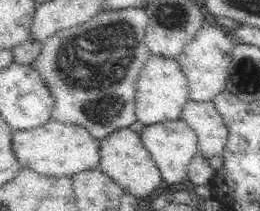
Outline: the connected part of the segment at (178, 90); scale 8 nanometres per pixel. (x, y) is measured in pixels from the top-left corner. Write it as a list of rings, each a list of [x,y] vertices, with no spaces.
[[[152,54],[144,64],[136,85],[135,114],[146,126],[182,116],[185,103],[190,100],[186,72],[176,58]]]

